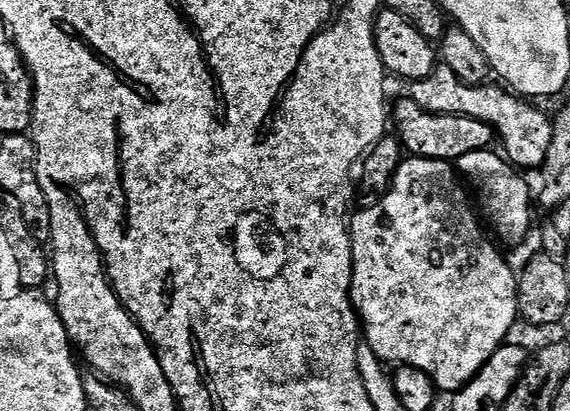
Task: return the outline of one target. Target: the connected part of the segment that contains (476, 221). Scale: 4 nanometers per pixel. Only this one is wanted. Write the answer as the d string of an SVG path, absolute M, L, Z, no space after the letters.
M409 156L398 167L396 177L387 195L374 207L360 209L350 217L352 227L352 303L358 307L358 316L362 322L362 337L368 346L380 356L385 363L396 361L397 366L409 365L426 371L432 377L441 394L455 395L460 388L483 369L492 355L505 344L508 332L520 317L520 287L518 273L504 262L504 257L488 242L489 234L478 216L477 210L468 206L468 197L460 186L461 178L453 162Z

